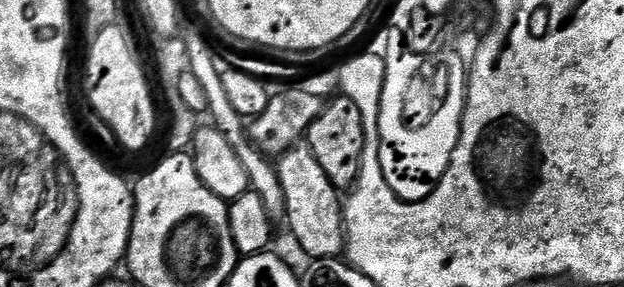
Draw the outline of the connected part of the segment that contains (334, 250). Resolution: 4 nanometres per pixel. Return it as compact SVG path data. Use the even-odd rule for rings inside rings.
M305 145L290 147L278 156L277 170L281 189L285 189L286 226L291 226L291 235L299 242L308 260L338 259L345 251L345 224L343 221L344 204L340 192L325 177L317 157Z

